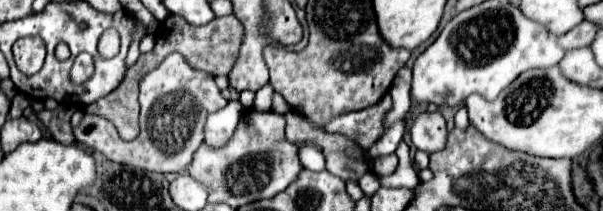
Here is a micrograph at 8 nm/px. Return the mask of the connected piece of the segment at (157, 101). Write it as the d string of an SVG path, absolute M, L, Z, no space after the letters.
M174 52L158 68L148 72L140 82L140 134L138 138L126 142L118 136L112 122L96 114L86 114L80 126L74 128L74 136L86 148L92 148L104 154L108 160L136 166L150 172L180 172L186 170L194 150L204 140L204 122L206 116L214 110L220 110L228 102L222 98L214 76L194 70L186 60Z

